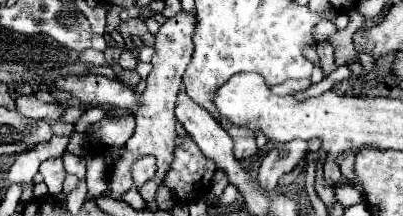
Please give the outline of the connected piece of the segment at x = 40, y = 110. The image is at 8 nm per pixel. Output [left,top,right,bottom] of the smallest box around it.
[17,95,65,119]

